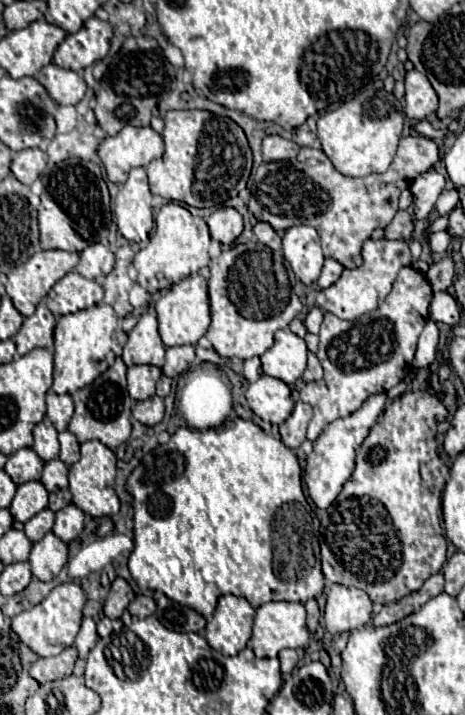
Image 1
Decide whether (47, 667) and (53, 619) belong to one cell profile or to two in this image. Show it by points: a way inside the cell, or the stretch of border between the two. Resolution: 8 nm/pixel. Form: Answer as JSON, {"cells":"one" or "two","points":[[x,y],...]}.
{"cells":"two","points":[[37,657],[57,656],[58,654],[64,652],[64,650],[67,650],[70,646],[74,645]]}

